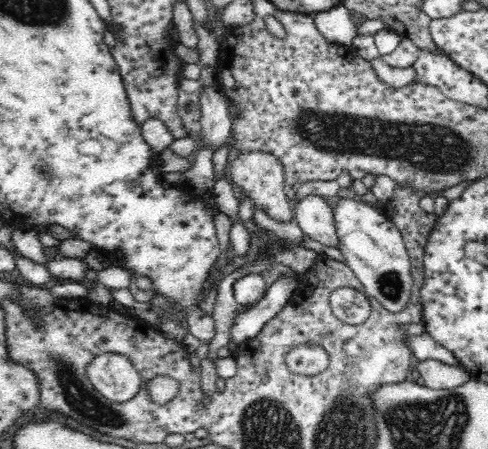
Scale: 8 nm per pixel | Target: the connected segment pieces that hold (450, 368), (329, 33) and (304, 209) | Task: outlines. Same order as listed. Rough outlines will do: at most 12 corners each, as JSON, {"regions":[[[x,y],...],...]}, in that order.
{"regions":[[[418,360],[424,385],[451,389],[472,380],[462,365]],[[343,6],[312,16],[331,42],[352,45],[357,28]],[[325,197],[295,199],[302,233],[337,248],[333,208]]]}

